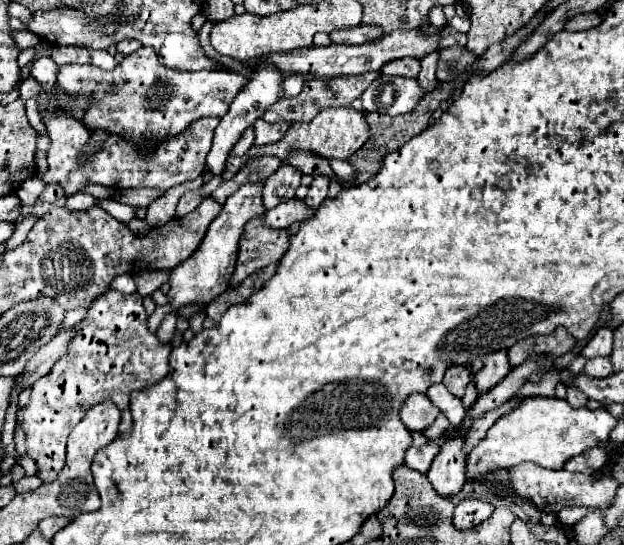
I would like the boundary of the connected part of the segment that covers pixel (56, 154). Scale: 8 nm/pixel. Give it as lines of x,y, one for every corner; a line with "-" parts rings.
39,58
31,66
31,76
41,84
43,94
37,98
39,104
39,114
41,120
47,128
47,134
51,138
51,146
47,150
47,162
49,170
41,174
41,178
51,184
57,182
63,186
65,194
75,194
79,192
85,184
101,184
107,188
161,188
167,190
175,184
183,184
187,180
195,180
203,168
205,168
205,158
209,154
209,146
213,140
213,130
219,122
219,118
201,118
193,126
189,126
185,132
177,134
175,138
169,138
161,142
161,146
147,158
141,158
137,154
137,148
133,146
135,142
127,142
121,136
111,134
97,150
81,164
81,156
89,148
91,134
89,130
75,120
73,116
67,116
65,112
49,112
47,108
53,104
53,88
55,88
55,76
57,76
57,64
51,58

